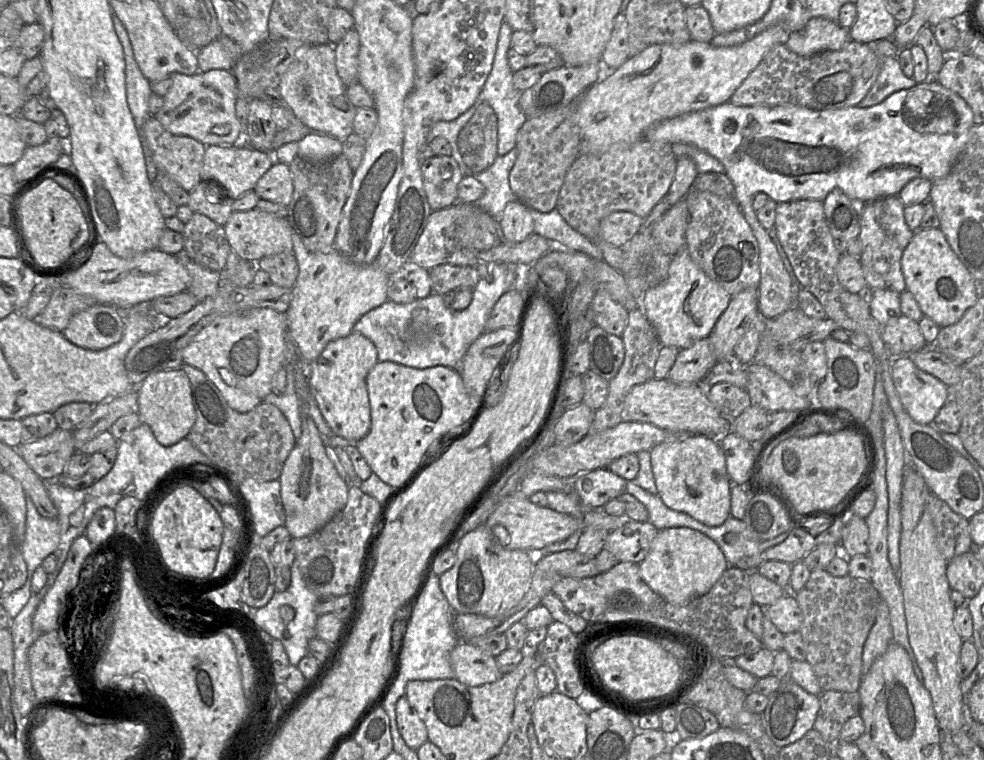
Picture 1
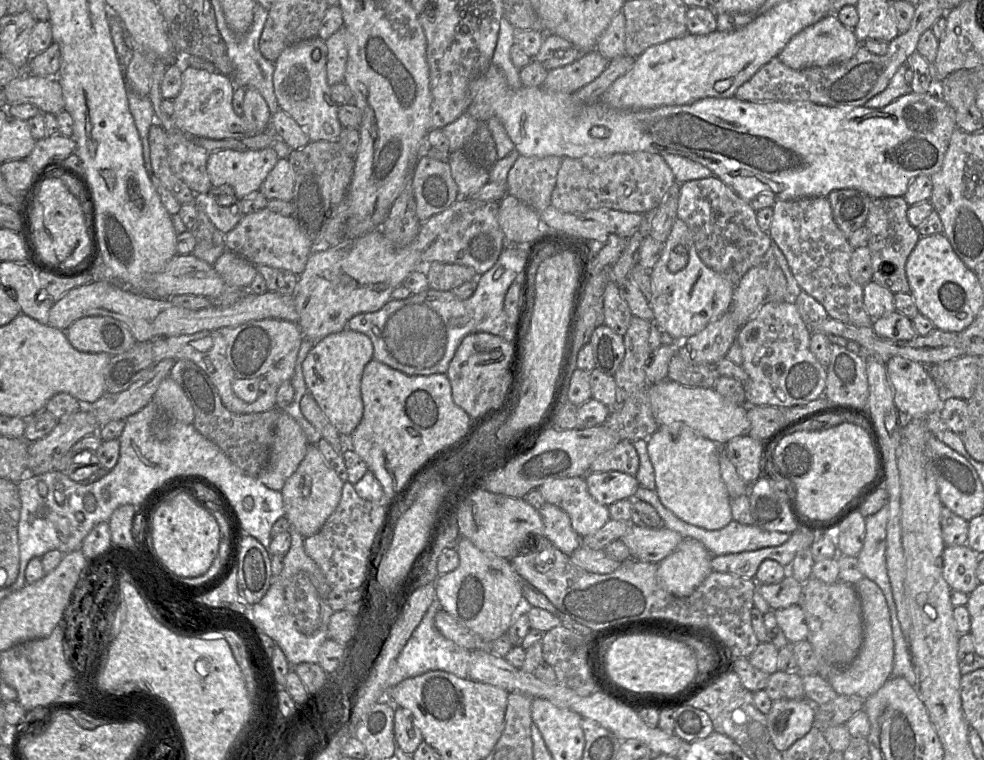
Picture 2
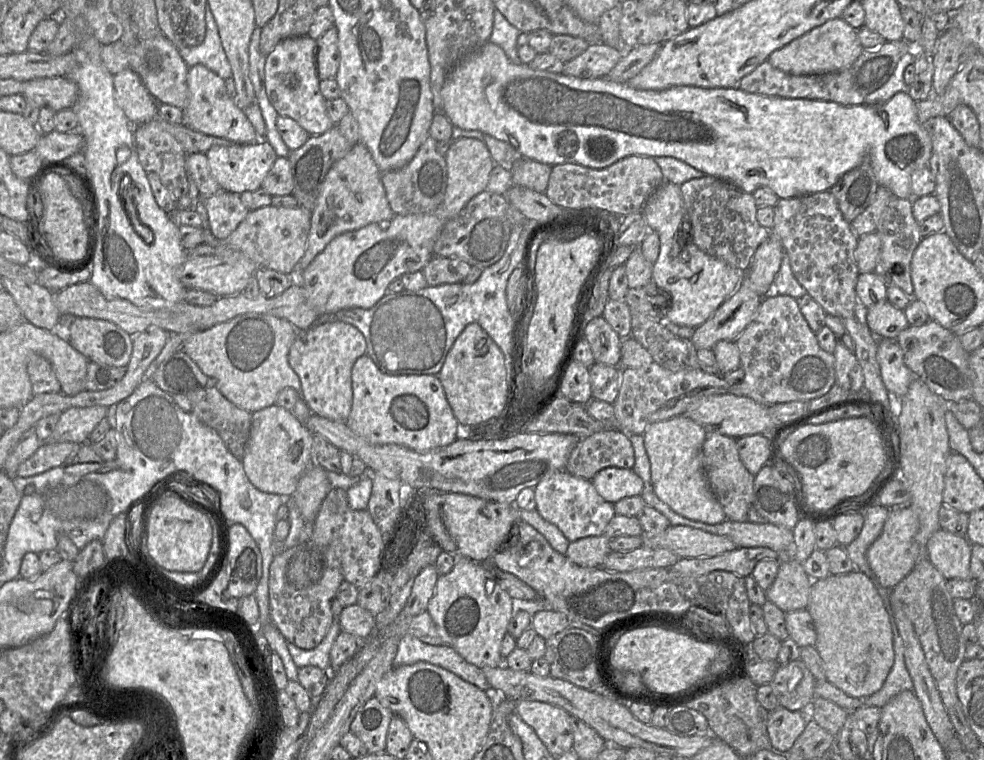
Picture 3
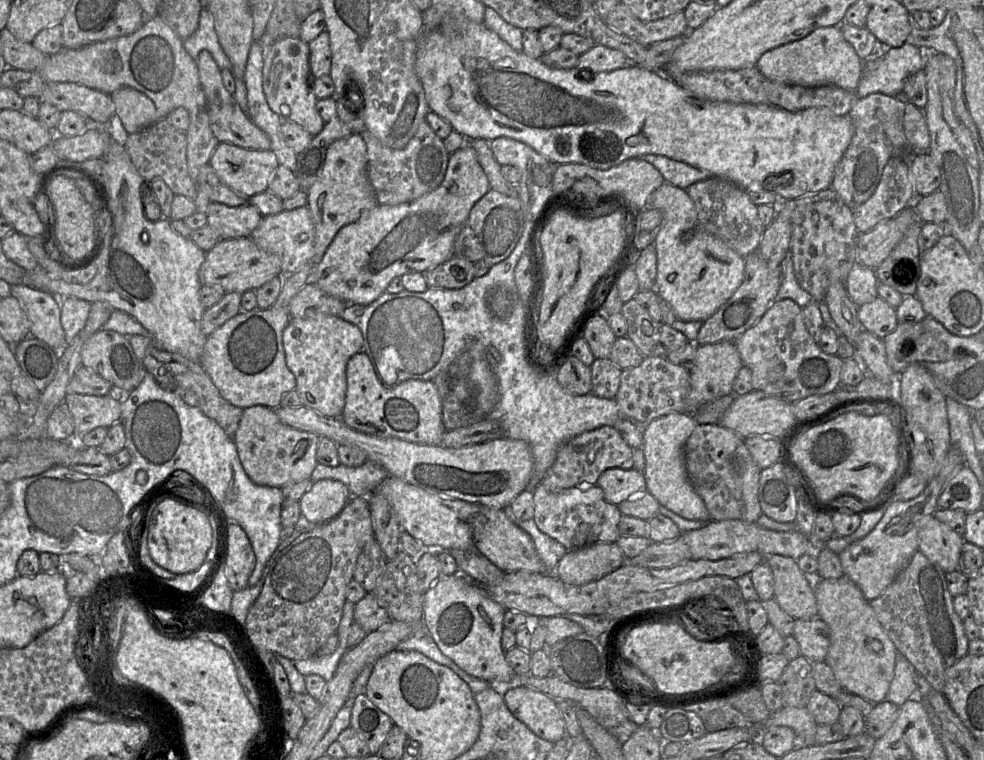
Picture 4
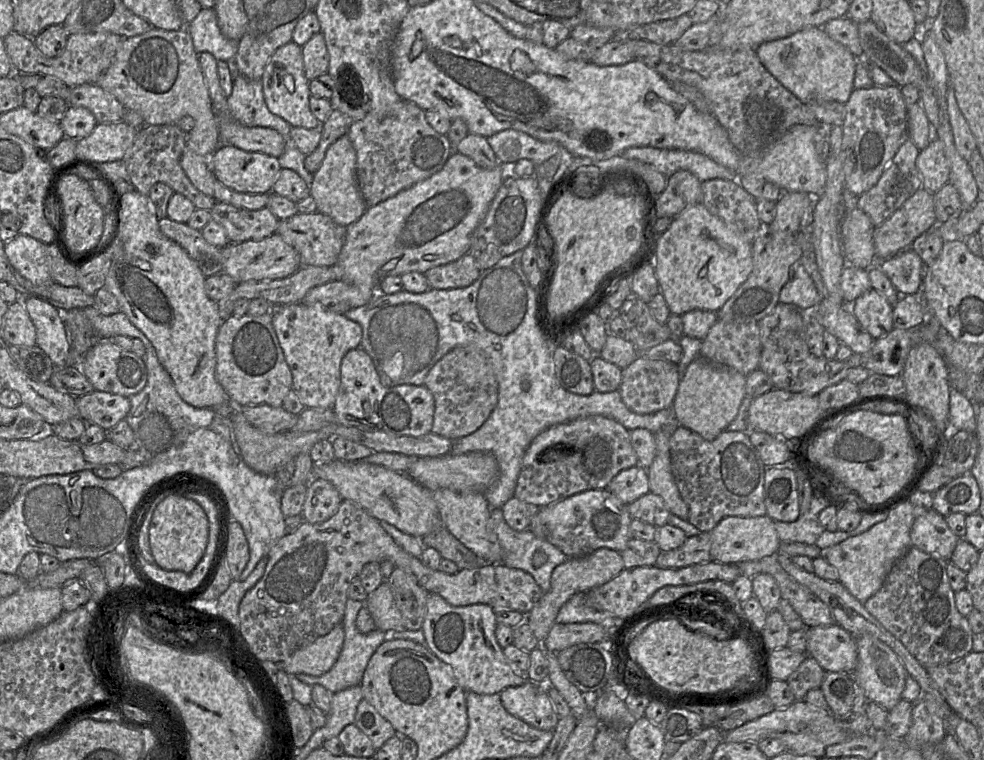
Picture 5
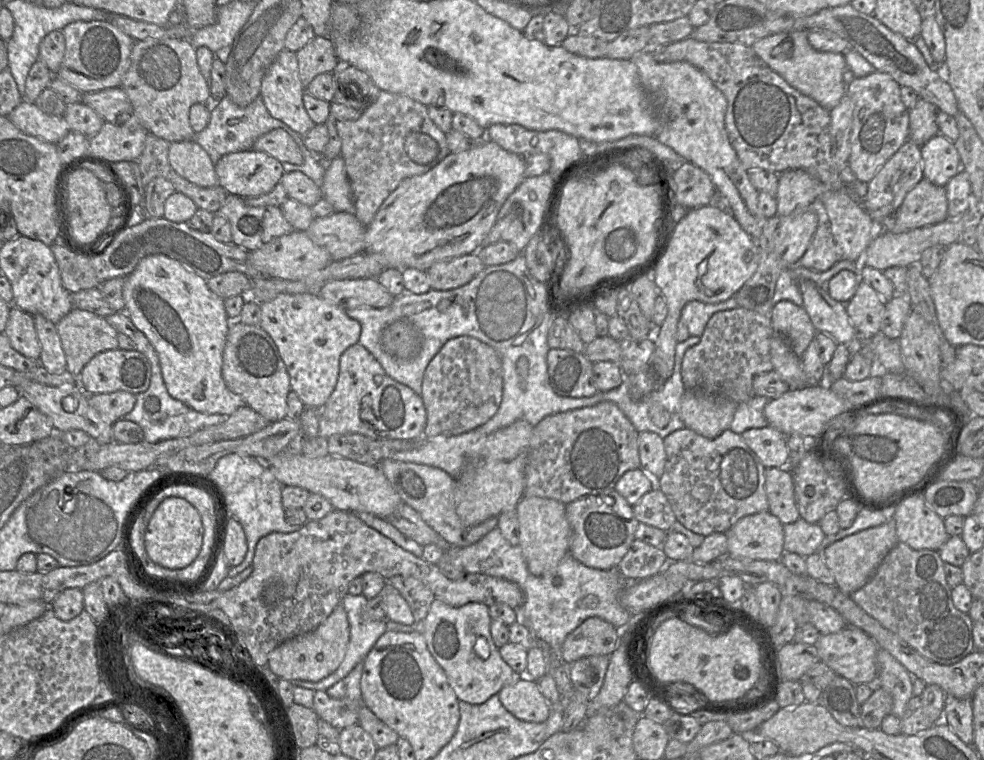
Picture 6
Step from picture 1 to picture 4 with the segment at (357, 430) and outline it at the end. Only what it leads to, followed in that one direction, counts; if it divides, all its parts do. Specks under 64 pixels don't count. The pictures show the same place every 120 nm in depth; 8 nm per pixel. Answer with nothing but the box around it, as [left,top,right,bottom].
[282,315,363,418]

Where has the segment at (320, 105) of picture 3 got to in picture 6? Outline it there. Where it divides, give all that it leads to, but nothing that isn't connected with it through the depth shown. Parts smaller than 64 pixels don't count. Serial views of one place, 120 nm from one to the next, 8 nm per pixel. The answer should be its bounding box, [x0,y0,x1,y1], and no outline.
[260,49,315,135]

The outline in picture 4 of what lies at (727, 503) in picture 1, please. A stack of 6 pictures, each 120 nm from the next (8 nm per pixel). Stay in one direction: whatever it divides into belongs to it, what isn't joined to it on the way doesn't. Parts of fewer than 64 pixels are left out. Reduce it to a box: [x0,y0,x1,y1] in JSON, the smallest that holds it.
[643,412,710,521]

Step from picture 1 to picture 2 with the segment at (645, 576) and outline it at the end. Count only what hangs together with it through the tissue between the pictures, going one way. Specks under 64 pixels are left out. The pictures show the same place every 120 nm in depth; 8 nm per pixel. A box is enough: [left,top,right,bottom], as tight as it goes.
[658,537,713,596]

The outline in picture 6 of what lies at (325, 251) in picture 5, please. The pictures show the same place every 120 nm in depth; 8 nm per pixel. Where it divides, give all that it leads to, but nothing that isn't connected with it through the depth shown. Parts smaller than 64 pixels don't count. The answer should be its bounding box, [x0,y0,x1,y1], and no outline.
[306,211,365,261]

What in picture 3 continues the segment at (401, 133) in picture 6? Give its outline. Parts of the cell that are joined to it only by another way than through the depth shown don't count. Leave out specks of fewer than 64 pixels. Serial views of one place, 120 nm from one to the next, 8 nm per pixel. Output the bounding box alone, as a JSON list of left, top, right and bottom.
[381,136,448,214]

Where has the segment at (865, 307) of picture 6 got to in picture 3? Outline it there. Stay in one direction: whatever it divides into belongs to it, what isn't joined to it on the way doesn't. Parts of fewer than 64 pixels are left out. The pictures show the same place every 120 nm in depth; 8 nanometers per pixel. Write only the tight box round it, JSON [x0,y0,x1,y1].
[865,301,909,340]

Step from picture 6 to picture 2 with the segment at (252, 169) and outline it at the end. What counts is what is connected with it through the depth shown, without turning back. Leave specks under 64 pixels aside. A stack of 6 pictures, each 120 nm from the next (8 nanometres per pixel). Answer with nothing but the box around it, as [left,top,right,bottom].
[206,147,278,199]

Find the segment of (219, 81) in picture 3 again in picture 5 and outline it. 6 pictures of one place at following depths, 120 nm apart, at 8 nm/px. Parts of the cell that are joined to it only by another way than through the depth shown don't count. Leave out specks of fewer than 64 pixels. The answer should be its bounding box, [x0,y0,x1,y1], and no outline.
[198,52,285,158]

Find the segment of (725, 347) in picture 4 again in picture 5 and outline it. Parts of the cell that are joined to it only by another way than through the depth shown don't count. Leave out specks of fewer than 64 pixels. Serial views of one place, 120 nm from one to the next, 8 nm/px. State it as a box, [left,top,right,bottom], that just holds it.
[671,357,746,440]

